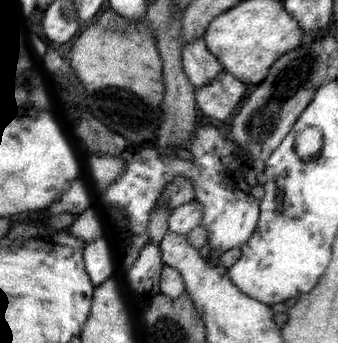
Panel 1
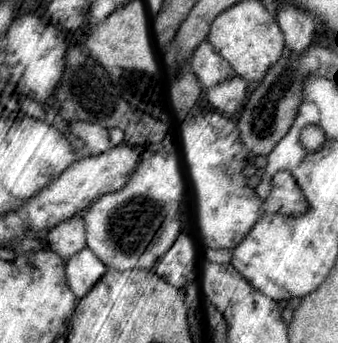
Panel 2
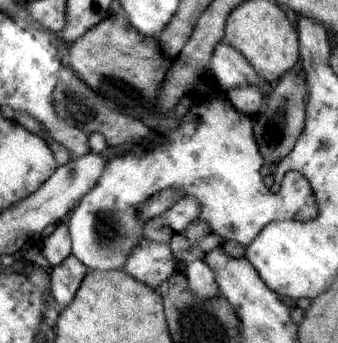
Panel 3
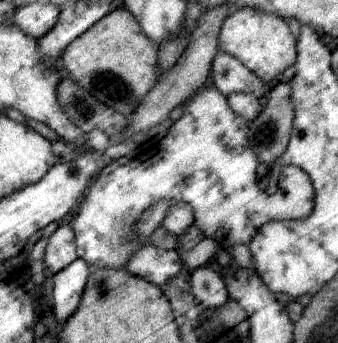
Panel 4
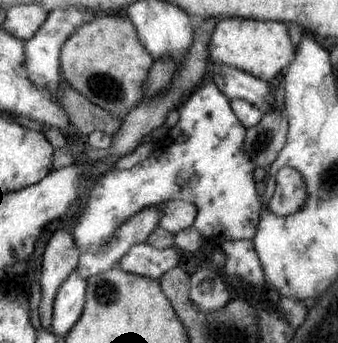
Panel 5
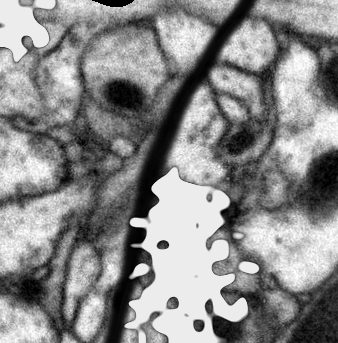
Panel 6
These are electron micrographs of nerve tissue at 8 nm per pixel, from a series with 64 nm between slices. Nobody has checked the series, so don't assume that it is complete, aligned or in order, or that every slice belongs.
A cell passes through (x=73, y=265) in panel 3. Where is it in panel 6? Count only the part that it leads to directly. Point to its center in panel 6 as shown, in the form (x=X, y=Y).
(x=90, y=318)

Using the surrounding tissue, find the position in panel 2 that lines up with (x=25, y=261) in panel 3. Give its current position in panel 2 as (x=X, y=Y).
(x=32, y=259)

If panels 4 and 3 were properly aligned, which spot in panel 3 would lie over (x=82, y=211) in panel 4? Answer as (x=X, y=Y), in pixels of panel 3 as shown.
(x=77, y=212)

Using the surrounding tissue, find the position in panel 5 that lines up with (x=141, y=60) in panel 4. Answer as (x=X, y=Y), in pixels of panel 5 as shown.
(x=140, y=63)

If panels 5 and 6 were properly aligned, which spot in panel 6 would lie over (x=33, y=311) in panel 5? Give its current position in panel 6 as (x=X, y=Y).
(x=56, y=314)

